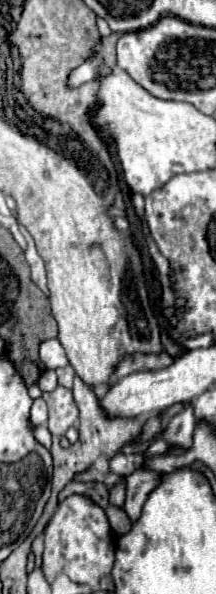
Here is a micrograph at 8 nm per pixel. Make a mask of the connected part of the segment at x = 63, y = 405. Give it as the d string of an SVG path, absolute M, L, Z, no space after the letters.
M57 385L55 391L43 393L49 405L49 431L51 435L63 437L65 431L78 420L79 411L73 399L73 391Z

